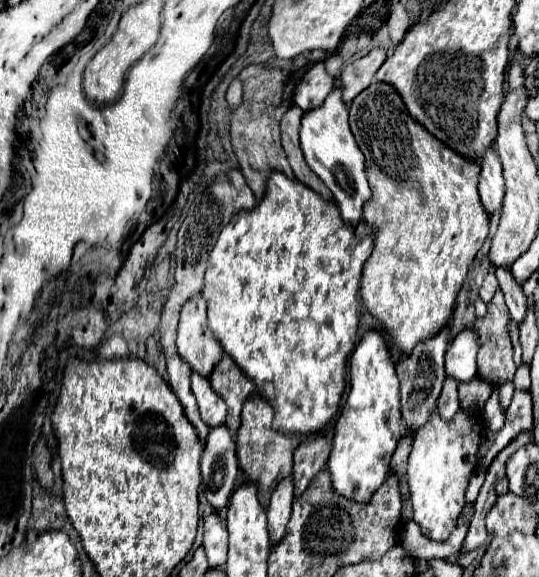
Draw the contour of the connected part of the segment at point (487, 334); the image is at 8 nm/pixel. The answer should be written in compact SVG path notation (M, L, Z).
M498 288L494 298L488 302L488 312L484 318L474 322L474 332L478 334L480 350L478 350L478 378L486 380L488 384L504 384L514 378L516 364L512 360L512 342L508 330L508 308L504 304L504 294Z

